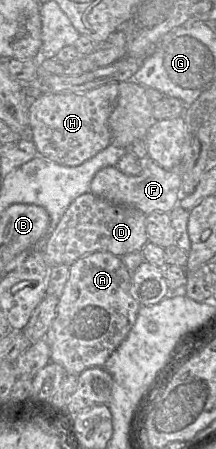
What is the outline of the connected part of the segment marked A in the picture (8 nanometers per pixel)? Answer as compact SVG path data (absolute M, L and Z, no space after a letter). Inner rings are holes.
M94 252L70 266L69 278L57 306L57 314L45 339L51 348L51 361L61 365L67 374L79 375L87 368L104 366L112 352L133 327L140 303L131 295L132 273L121 257L110 252Z

